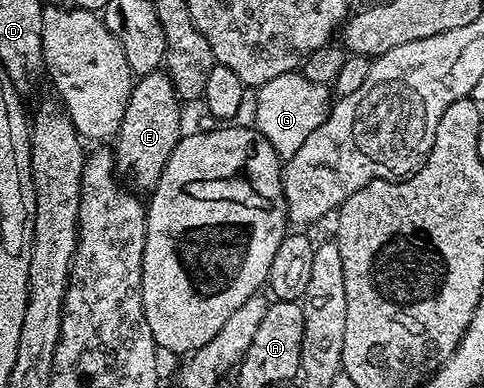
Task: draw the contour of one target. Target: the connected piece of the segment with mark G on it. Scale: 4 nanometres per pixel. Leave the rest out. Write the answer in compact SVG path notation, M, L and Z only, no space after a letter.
M294 71L283 75L275 75L275 79L260 85L256 93L257 122L255 122L255 128L257 132L268 139L271 147L275 147L278 157L282 159L293 157L299 151L299 147L303 147L307 137L329 118L331 108L331 100L329 101L329 93L331 97L330 86L311 83L306 79L304 72Z

